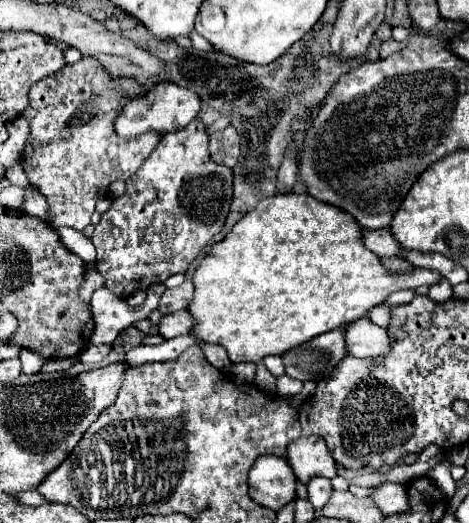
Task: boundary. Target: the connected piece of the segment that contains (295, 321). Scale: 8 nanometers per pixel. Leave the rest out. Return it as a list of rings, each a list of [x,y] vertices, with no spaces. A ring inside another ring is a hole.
[[[277,193],[277,195],[269,195],[265,199],[261,199],[257,203],[257,207],[253,211],[249,211],[245,217],[241,217],[241,221],[235,223],[235,227],[229,231],[229,235],[223,241],[213,243],[209,255],[201,261],[201,265],[195,271],[193,277],[193,285],[195,285],[195,297],[189,305],[189,313],[195,317],[195,329],[193,335],[201,341],[207,343],[217,343],[221,347],[227,349],[229,359],[233,363],[239,361],[261,361],[267,355],[281,355],[287,349],[293,349],[297,345],[301,345],[303,341],[309,341],[311,337],[317,337],[321,333],[327,333],[331,329],[337,329],[341,325],[347,325],[351,321],[357,321],[359,317],[365,317],[373,307],[379,307],[385,303],[385,299],[399,291],[399,289],[417,289],[421,285],[431,287],[437,279],[441,279],[439,273],[429,271],[429,269],[413,269],[413,271],[405,271],[405,273],[397,273],[397,271],[389,271],[383,263],[381,257],[377,257],[373,251],[369,251],[365,247],[365,237],[363,237],[363,229],[361,225],[355,221],[355,217],[351,217],[347,211],[337,209],[333,205],[327,205],[323,201],[317,201],[315,197],[309,197],[305,193]]]

